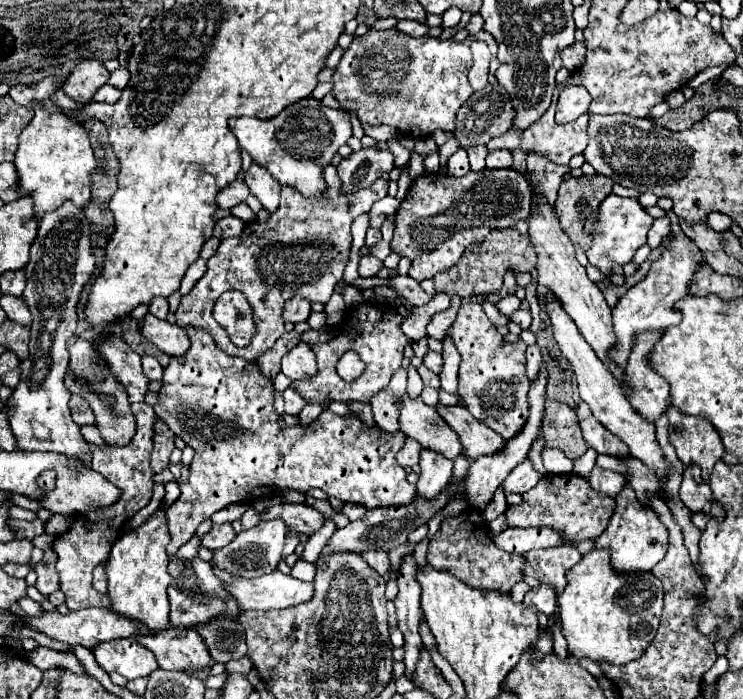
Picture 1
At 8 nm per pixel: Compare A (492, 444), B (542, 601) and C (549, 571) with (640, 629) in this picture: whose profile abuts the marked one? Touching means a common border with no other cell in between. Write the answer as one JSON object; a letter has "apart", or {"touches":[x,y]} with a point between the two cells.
{"A":"apart","B":{"touches":[556,603]},"C":{"touches":[566,578]}}

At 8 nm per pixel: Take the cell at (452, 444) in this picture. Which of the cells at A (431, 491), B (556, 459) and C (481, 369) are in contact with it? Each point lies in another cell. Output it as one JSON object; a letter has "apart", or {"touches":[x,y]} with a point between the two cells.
{"A":{"touches":[437,452]},"B":"apart","C":"apart"}

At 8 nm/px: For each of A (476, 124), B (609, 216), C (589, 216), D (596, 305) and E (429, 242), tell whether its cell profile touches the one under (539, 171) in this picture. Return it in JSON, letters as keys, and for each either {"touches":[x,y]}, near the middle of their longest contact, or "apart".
{"A":"apart","B":"apart","C":{"touches":[557,192]},"D":{"touches":[546,202]},"E":{"touches":[531,186]}}

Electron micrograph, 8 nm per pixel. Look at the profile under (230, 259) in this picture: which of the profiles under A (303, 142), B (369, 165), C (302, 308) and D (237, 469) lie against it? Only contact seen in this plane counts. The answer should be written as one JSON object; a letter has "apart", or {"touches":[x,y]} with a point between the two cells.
{"A":{"touches":[312,198]},"B":{"touches":[357,187]},"C":{"touches":[291,298]},"D":{"touches":[219,348]}}

